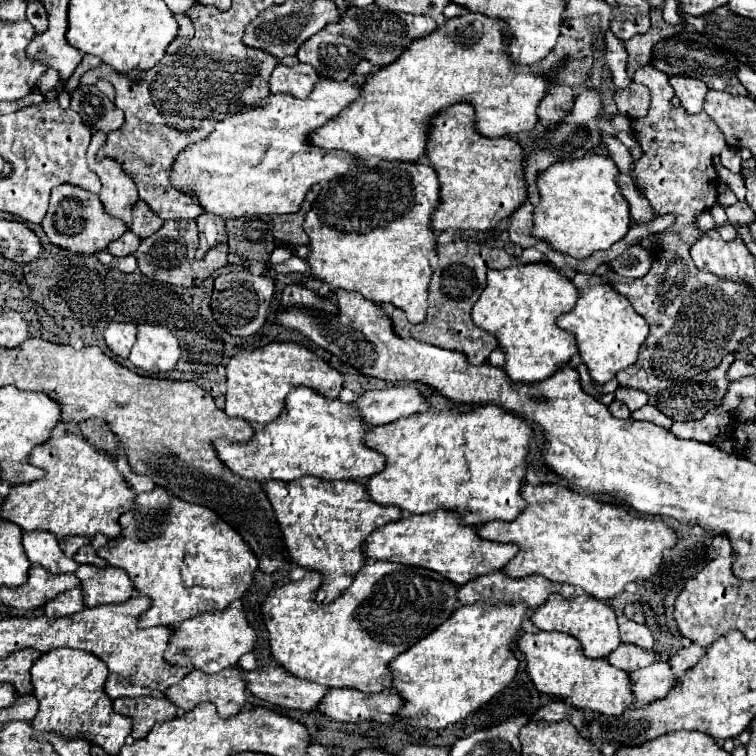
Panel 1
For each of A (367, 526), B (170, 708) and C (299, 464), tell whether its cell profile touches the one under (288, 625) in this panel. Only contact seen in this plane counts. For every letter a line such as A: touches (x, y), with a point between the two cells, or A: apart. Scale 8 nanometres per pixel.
A: touches (341, 592)
B: apart
C: apart

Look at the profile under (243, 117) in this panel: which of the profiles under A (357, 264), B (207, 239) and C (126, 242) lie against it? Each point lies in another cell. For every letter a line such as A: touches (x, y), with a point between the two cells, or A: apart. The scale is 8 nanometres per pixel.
A: touches (341, 175)
B: touches (216, 214)
C: apart

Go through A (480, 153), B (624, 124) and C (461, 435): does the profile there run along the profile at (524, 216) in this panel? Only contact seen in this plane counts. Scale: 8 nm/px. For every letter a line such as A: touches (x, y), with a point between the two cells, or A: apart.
A: touches (517, 208)
B: apart
C: apart

